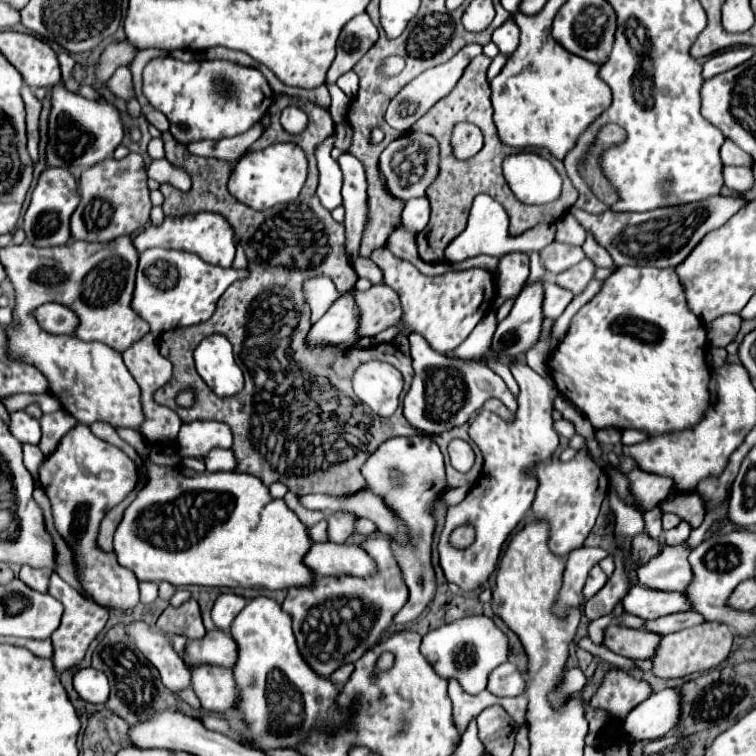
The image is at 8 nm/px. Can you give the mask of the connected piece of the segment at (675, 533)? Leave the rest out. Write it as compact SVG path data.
M681 521L675 529L665 531L663 537L665 537L667 545L677 545L677 543L683 543L689 537L689 533L691 533L691 525L687 521Z

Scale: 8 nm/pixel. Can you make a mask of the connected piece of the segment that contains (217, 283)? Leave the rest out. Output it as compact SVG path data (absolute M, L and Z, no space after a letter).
M147 249L139 257L137 269L137 285L133 291L131 307L137 315L141 315L155 335L175 327L187 327L207 321L213 311L217 299L223 291L233 283L249 277L249 269L223 269L205 263L195 253L187 251L169 251L169 249Z

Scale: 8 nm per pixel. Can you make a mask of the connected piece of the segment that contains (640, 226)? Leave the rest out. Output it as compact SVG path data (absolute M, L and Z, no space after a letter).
M711 195L697 203L685 203L675 207L661 207L647 213L617 213L605 211L599 215L591 215L581 209L573 209L571 213L579 219L579 223L595 235L601 247L613 257L615 265L645 265L645 267L677 267L689 255L689 251L703 239L709 231L721 227L729 217L733 217L739 209L743 209L749 201L737 195Z

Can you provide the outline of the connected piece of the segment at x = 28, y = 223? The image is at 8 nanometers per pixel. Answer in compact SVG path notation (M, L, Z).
M51 167L45 169L39 177L39 183L33 191L31 203L25 211L23 217L23 229L27 235L27 243L35 247L57 247L65 245L71 241L71 229L69 229L69 219L73 211L79 205L79 193L77 193L77 183L73 175L69 175L69 169L65 167Z

